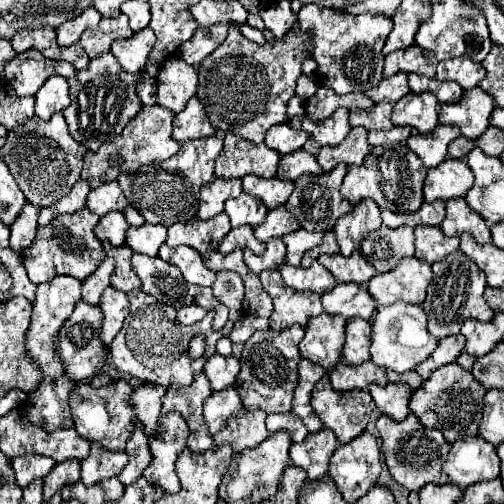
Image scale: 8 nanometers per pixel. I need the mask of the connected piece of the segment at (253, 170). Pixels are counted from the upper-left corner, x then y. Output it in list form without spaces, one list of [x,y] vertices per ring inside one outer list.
[[[230,131],[224,137],[224,147],[220,157],[216,159],[216,177],[230,179],[230,177],[276,177],[280,153],[268,149],[266,145],[254,145]]]

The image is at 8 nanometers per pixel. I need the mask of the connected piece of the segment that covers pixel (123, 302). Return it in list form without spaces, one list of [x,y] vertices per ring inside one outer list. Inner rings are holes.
[[[108,287],[104,293],[102,293],[102,299],[100,299],[100,309],[104,313],[104,325],[102,325],[102,333],[100,333],[100,339],[106,347],[112,345],[112,339],[116,337],[116,333],[120,331],[126,315],[128,315],[128,295],[126,293],[120,293],[116,291],[114,287]]]

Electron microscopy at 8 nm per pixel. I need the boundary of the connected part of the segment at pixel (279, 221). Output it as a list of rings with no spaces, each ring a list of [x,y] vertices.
[[[276,207],[268,211],[266,221],[254,229],[254,235],[258,241],[270,241],[274,237],[284,237],[286,233],[296,231],[300,225],[296,223],[296,217],[286,207]]]

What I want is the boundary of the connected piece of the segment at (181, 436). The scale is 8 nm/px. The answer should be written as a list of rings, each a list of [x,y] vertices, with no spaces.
[[[164,413],[158,419],[156,433],[150,435],[152,447],[152,465],[146,467],[144,477],[148,483],[162,487],[166,493],[178,493],[180,481],[174,471],[174,463],[178,455],[186,449],[186,439],[190,431],[186,421],[178,413]]]

